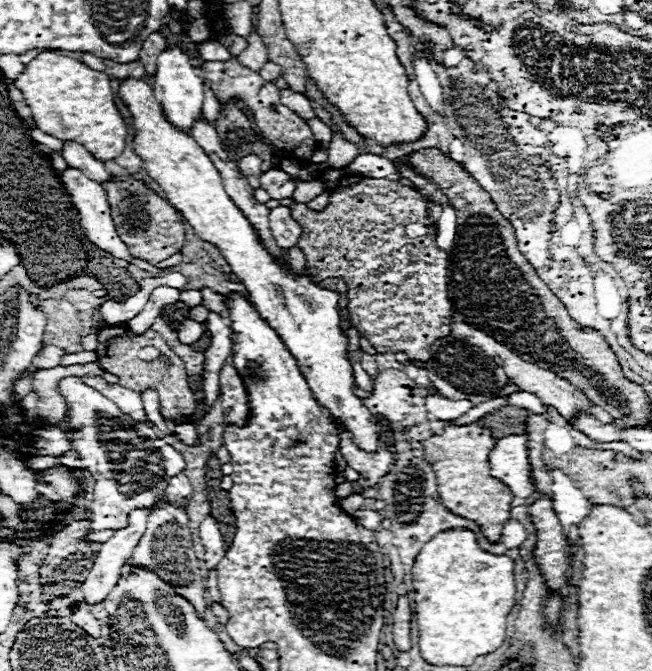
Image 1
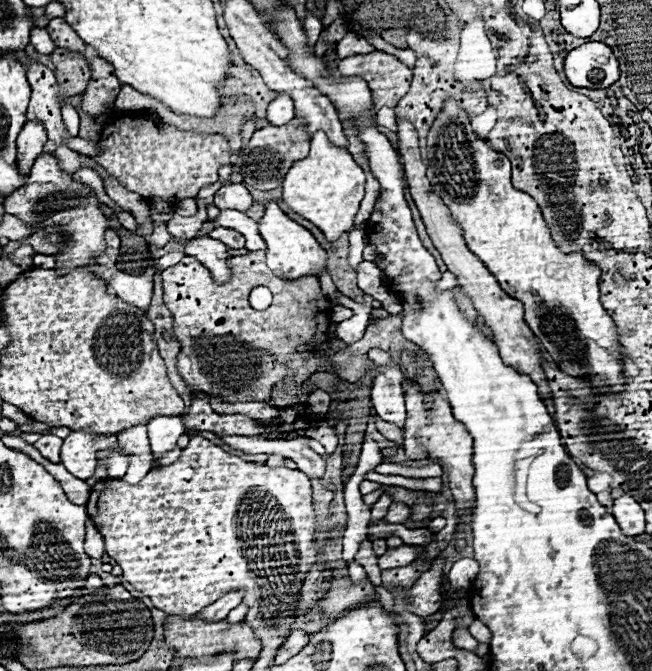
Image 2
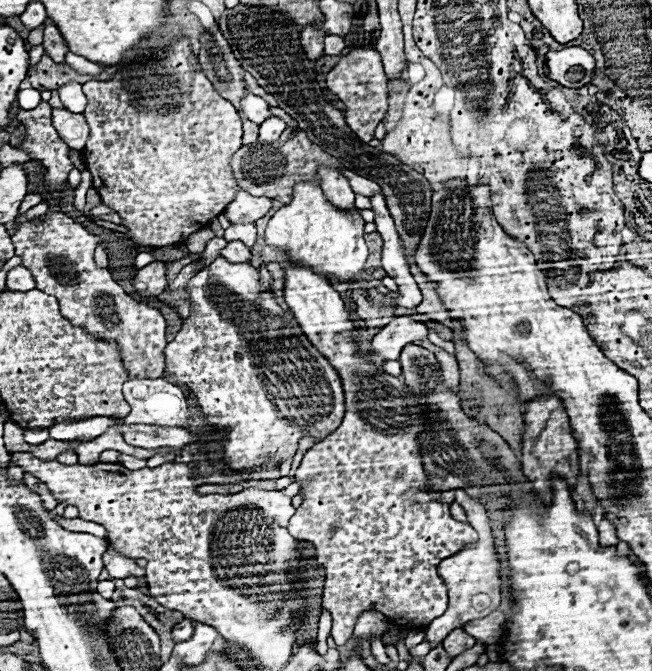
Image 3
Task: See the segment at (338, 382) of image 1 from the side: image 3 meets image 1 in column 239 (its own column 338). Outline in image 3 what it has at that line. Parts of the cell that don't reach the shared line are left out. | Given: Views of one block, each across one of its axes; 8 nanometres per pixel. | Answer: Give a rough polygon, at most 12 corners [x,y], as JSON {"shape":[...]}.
{"shape":[[294,184],[266,242],[342,282],[366,264],[364,218]]}

